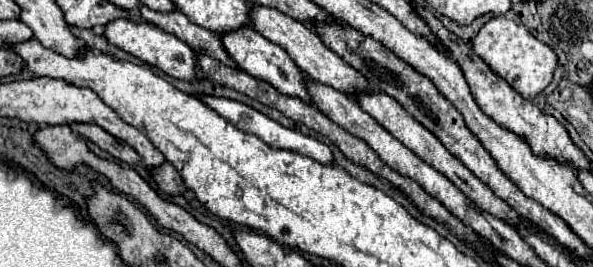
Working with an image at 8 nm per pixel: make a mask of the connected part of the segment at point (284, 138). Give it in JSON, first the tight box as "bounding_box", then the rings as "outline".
{"bounding_box":[202,97,332,163],"outline":[[[202,97],[202,101],[212,107],[218,115],[222,115],[224,119],[228,119],[230,123],[234,123],[238,129],[246,131],[246,133],[252,133],[252,135],[258,135],[262,141],[266,141],[270,147],[274,149],[290,149],[290,151],[298,151],[306,157],[312,157],[320,163],[332,163],[332,151],[328,149],[328,145],[324,145],[322,141],[314,139],[314,137],[308,137],[308,135],[302,135],[300,131],[294,131],[294,129],[286,129],[282,127],[280,123],[272,121],[270,117],[258,113],[256,109],[244,105],[244,103],[238,103],[238,101],[232,101],[232,99],[224,99],[224,97]]]}

